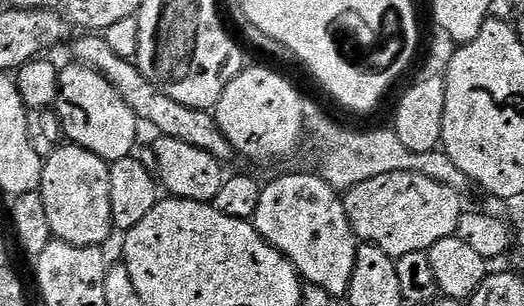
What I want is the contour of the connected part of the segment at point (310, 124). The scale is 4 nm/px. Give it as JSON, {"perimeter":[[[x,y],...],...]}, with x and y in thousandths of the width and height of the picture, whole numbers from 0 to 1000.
{"perimeter":[[[595,327],[582,330],[578,392],[584,428],[597,431],[620,461],[620,497],[613,523],[609,572],[624,592],[647,634],[666,627],[687,595],[746,562],[796,562],[815,582],[824,582],[847,605],[861,608],[882,647],[906,621],[901,588],[891,582],[884,556],[868,542],[859,510],[847,490],[832,484],[811,497],[784,497],[763,464],[761,444],[748,418],[735,412],[719,425],[685,431],[662,425],[639,405],[637,392]]]}

